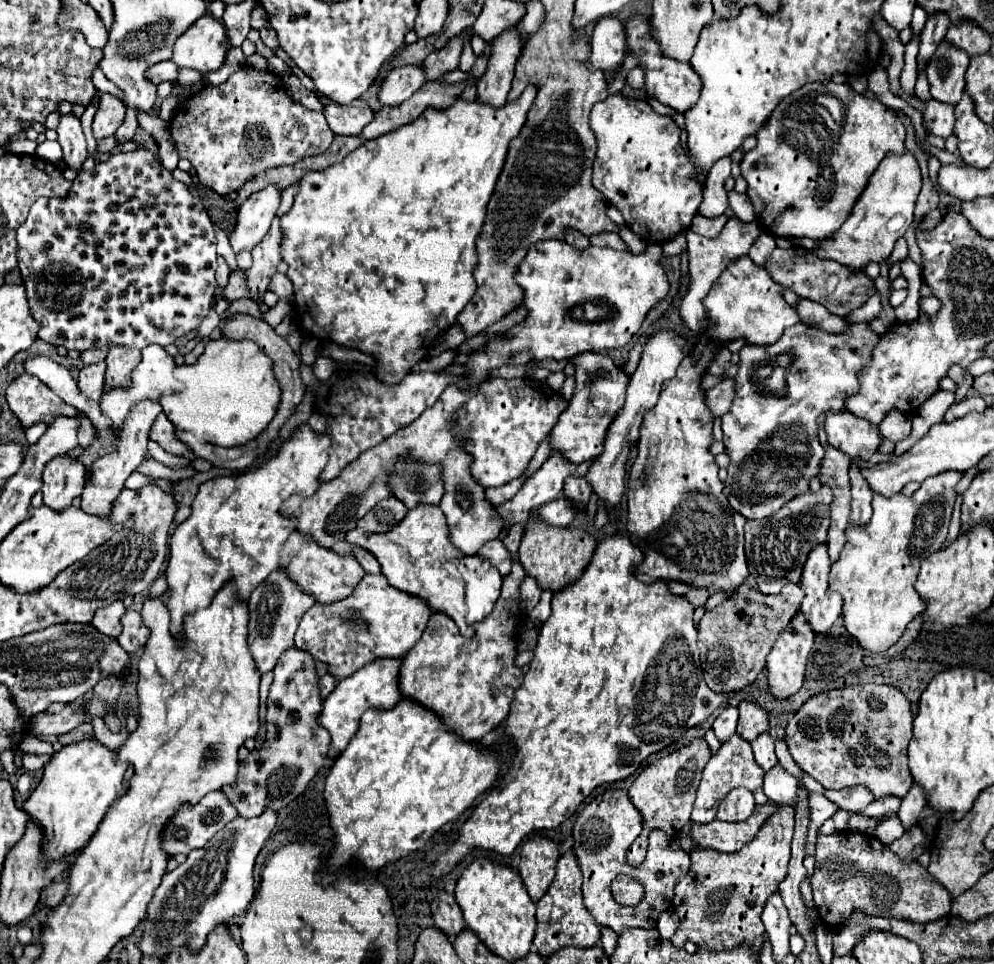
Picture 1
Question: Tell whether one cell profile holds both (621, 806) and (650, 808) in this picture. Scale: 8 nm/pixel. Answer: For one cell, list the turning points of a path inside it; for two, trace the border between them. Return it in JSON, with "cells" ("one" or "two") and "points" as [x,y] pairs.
{"cells":"two","points":[[628,791],[632,804],[643,815],[644,829],[626,852],[627,862]]}

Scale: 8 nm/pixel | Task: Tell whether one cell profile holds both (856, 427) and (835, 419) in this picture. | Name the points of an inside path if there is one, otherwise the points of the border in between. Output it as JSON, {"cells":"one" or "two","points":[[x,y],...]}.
{"cells":"one","points":[[846,421]]}

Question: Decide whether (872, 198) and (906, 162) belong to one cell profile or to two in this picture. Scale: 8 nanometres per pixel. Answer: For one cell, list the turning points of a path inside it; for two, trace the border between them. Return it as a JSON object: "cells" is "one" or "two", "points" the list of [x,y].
{"cells":"one","points":[[887,177]]}

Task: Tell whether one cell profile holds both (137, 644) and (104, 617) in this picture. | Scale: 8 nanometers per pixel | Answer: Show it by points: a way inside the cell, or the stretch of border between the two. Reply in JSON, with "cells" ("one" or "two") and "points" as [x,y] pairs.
{"cells":"two","points":[[117,639],[117,637],[119,637],[119,635],[122,633],[121,619],[123,618],[123,615],[126,613],[126,608]]}

